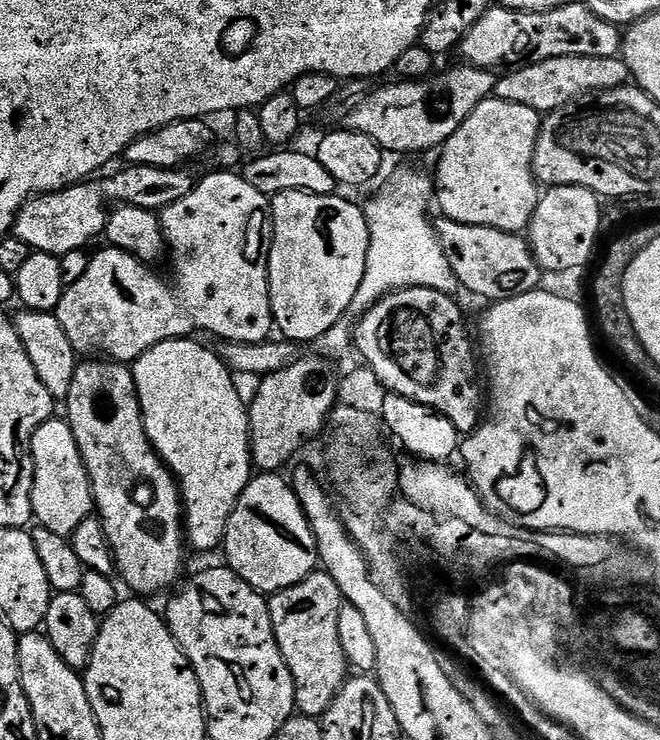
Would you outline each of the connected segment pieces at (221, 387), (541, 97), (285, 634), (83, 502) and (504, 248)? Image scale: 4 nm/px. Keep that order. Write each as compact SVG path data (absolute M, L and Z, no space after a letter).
M192 339L167 340L146 350L134 361L131 370L148 440L180 486L187 543L200 552L212 552L223 545L230 514L254 475L254 465L252 444L248 441L246 400L240 397L232 381L233 373L213 349L211 352Z
M620 56L614 58L550 58L546 62L518 68L514 72L503 73L496 81L495 99L518 102L530 106L535 112L547 114L564 108L581 96L591 96L598 92L625 87L630 77L628 67Z
M323 570L308 575L302 582L281 592L271 593L268 609L274 638L282 658L294 678L296 707L301 716L323 717L344 686L350 669L338 642L338 610L342 597L334 578Z
M67 419L48 420L42 426L38 426L32 436L32 514L35 523L59 536L71 537L72 532L78 530L78 526L82 526L84 519L93 515L93 512L92 483L72 428Z
M447 218L437 219L434 227L442 254L446 254L446 262L450 262L450 270L454 270L463 291L495 302L518 298L541 287L542 269L523 235L486 226L470 226Z

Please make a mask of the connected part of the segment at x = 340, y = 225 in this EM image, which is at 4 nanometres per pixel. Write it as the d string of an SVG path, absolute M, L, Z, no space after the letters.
M283 192L271 197L272 249L268 255L268 289L272 318L278 332L288 342L314 342L330 326L345 319L356 301L362 274L366 274L366 254L370 250L370 230L364 209L343 200L340 194L319 196L305 192Z

